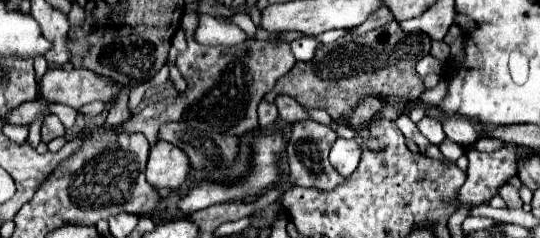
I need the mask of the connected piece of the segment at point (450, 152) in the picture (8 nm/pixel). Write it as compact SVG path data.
M444 139L442 143L440 143L440 151L444 153L444 157L446 159L450 159L452 163L464 153L464 147L462 145L456 145L454 141L450 141L450 139Z

